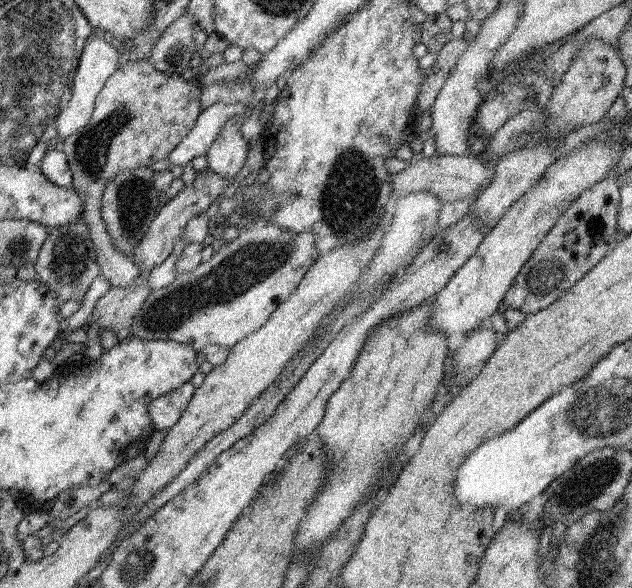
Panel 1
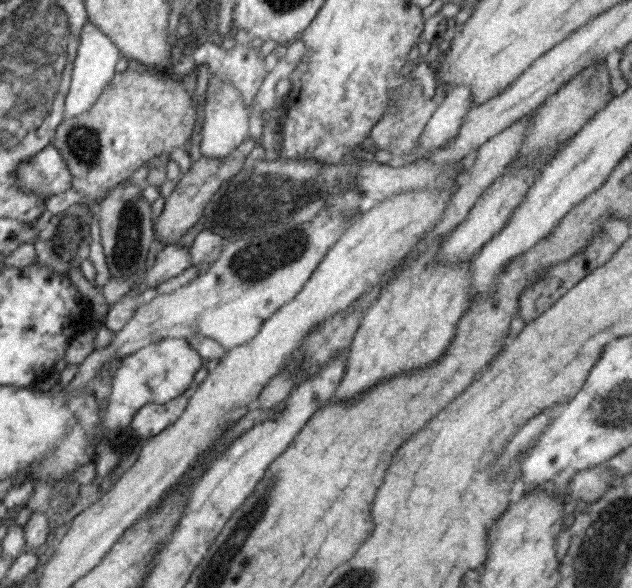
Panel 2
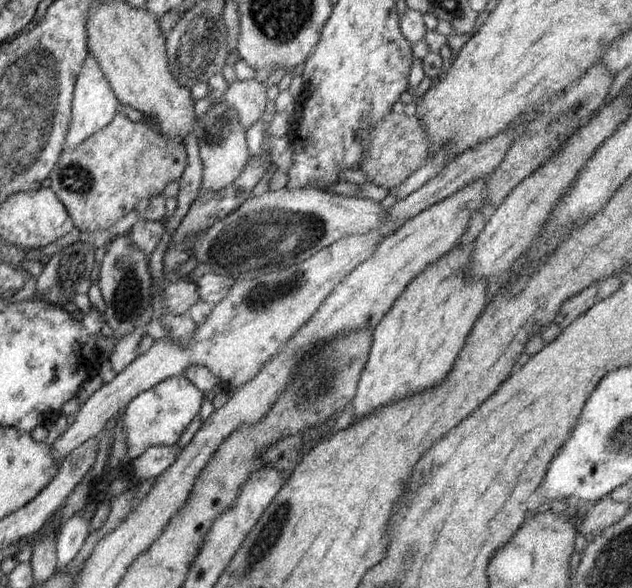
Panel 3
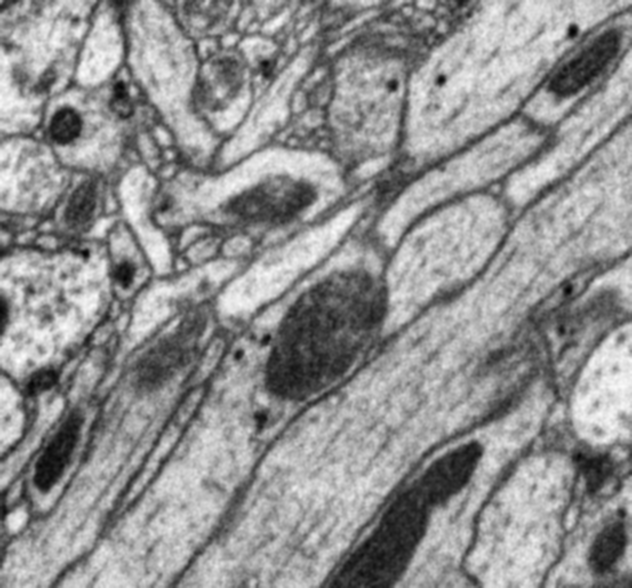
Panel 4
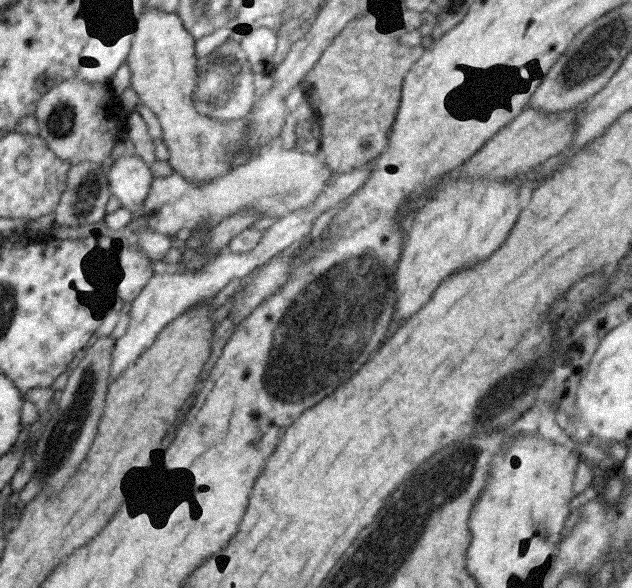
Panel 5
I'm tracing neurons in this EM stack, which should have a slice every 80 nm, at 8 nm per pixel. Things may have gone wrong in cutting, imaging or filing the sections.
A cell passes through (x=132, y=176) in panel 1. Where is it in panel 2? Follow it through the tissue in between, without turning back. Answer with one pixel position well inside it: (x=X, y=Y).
(x=126, y=221)

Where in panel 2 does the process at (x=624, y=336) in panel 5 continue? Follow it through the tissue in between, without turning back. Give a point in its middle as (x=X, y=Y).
(x=623, y=401)

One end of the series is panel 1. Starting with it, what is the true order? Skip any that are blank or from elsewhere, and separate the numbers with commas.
1, 2, 3, 4, 5

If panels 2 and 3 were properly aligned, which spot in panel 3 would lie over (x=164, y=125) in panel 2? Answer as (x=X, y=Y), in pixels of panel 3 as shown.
(x=162, y=165)

